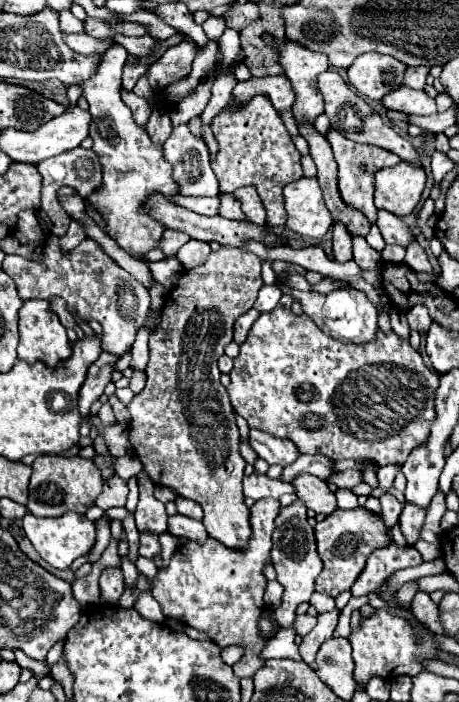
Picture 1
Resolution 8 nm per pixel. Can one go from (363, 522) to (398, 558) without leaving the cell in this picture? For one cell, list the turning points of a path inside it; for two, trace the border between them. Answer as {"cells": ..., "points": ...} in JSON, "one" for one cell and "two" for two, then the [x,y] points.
{"cells":"two","points":[[350,590],[356,579],[359,579],[360,573],[364,570],[370,555],[381,548],[391,546],[393,542]]}

